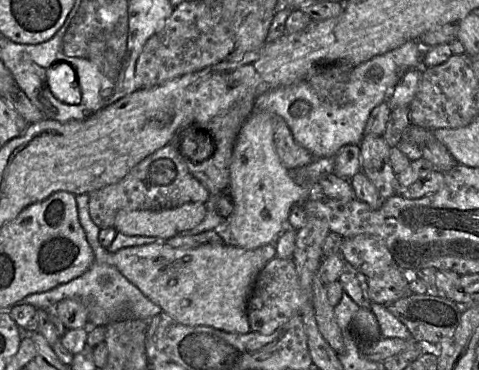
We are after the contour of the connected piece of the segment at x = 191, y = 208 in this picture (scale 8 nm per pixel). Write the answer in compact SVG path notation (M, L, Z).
M187 202L162 210L119 210L114 229L125 235L154 236L166 240L197 226L206 215L202 202Z

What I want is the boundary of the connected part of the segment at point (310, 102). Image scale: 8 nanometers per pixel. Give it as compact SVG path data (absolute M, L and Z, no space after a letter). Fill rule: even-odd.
M410 40L354 67L346 84L344 96L338 102L326 101L307 81L302 81L260 95L255 100L254 110L281 116L288 125L294 140L309 150L316 159L332 158L345 145L360 145L372 110L387 100L407 71L421 67L424 52L424 45L420 41ZM373 67L382 69L382 75L377 82L372 82L367 78L368 71Z

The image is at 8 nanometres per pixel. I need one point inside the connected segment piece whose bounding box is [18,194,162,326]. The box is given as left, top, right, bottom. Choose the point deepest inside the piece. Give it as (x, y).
(108, 294)

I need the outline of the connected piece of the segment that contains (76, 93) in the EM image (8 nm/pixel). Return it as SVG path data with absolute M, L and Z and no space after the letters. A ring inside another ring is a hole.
M67 63L53 65L47 71L47 83L53 95L61 102L79 104L81 90L73 67Z

